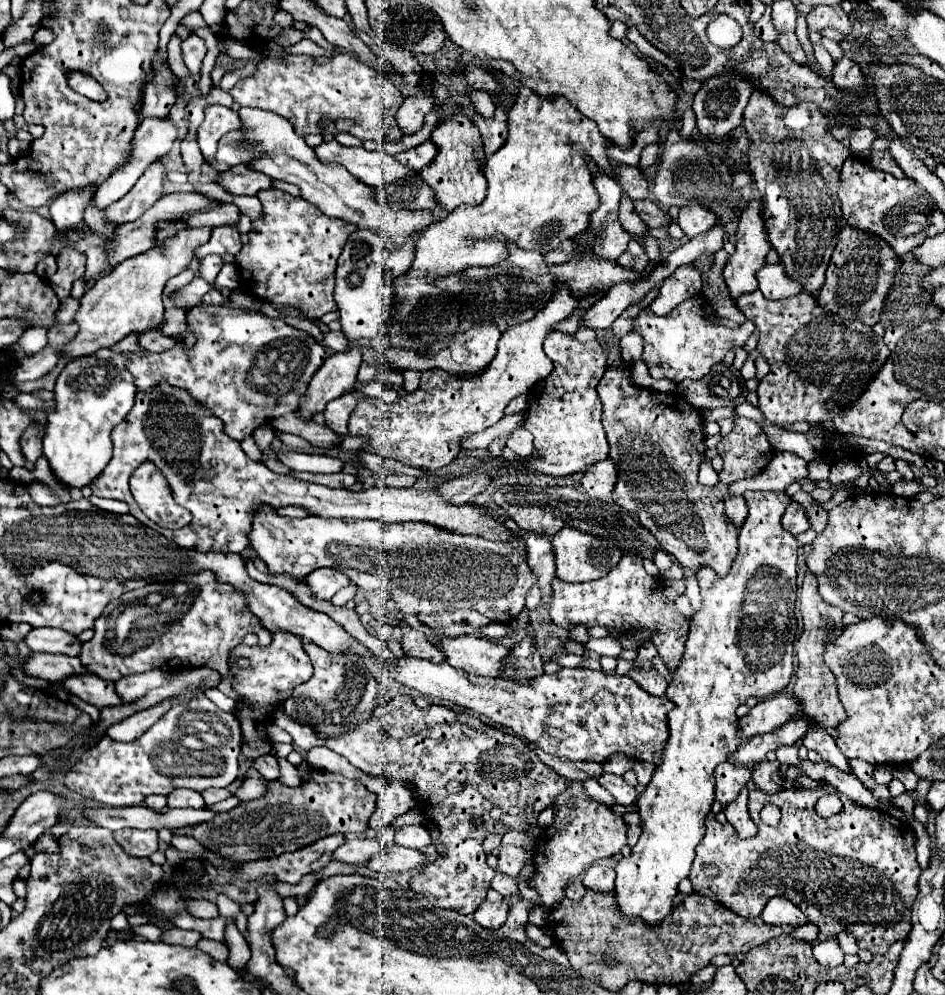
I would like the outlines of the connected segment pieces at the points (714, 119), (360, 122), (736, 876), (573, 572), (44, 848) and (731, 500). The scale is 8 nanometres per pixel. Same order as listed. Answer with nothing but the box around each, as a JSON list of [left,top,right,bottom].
[[693,76,753,136],[229,52,403,144],[689,784,921,954],[553,528,623,582],[35,830,59,852],[725,496,747,528]]

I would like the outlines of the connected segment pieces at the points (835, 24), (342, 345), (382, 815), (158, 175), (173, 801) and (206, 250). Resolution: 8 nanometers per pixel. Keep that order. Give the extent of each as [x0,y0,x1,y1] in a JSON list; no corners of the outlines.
[[807,6,851,34],[325,332,349,352],[369,782,415,832],[105,162,165,224],[167,788,205,808],[195,226,241,260]]

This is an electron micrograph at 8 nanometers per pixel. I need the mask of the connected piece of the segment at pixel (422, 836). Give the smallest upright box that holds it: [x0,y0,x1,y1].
[395,824,431,848]

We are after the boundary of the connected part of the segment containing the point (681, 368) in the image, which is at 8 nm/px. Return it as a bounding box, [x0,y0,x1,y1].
[631,298,755,382]

